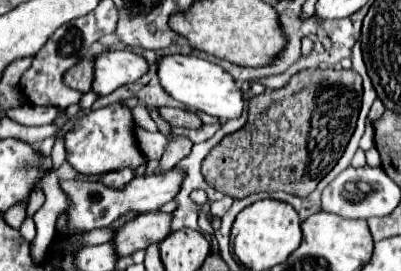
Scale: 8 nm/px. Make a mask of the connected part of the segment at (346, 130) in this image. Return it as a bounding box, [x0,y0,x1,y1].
[202,70,362,198]

